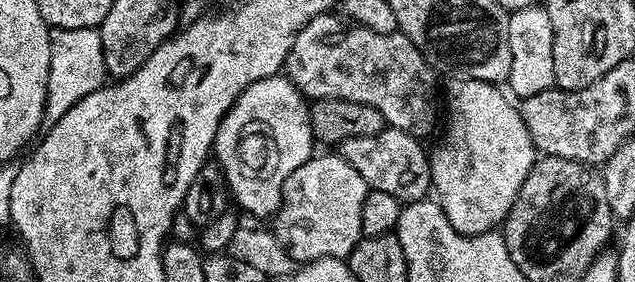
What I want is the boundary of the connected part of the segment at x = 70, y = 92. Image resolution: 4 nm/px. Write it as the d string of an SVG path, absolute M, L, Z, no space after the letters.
M96 27L83 29L52 28L49 32L51 41L51 69L47 73L47 97L45 98L45 119L50 124L59 121L71 105L83 101L87 93L95 93L106 86L107 72L103 61L103 41L101 32Z

